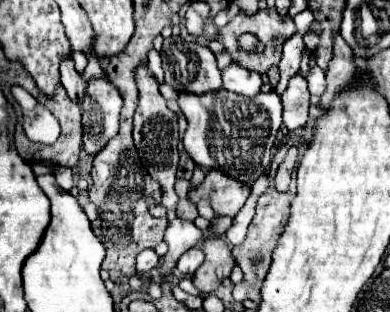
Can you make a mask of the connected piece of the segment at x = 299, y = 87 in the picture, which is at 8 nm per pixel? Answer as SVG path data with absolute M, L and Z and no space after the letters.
M296 74L290 78L286 92L282 94L284 104L284 126L292 132L302 128L308 122L308 108L310 108L310 92L306 80Z

